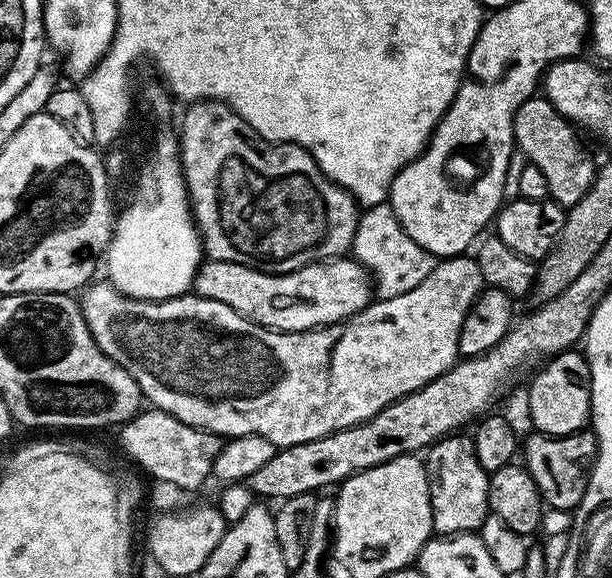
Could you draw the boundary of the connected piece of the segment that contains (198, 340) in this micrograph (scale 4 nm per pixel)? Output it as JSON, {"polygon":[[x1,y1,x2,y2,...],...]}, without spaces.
{"polygon":[[435,266,427,278,416,288,410,289,401,296,392,299,380,299,368,303,367,308,357,312,342,323,331,323,328,327,316,327,314,331,273,331,246,319,241,313,229,309,221,301,201,299,194,293,178,295,172,299,130,299,106,281,92,282,82,292,81,306,83,316,89,325,89,333,93,333,93,341,117,365,121,365,137,381,144,400,152,408,169,413,177,417,185,425,193,425,202,431,212,431,220,437,234,437,237,435,256,435,265,437,276,449,301,445,305,441,317,441,321,437,331,435,335,431,344,431,347,427,355,427,367,419,371,419,378,411,385,409,398,399,412,395,417,389,429,385,437,377,441,377,448,369,454,367,460,358,459,334,461,325,465,321,468,309,473,302,473,290,467,283,454,283,451,279,443,279,443,267]]}

